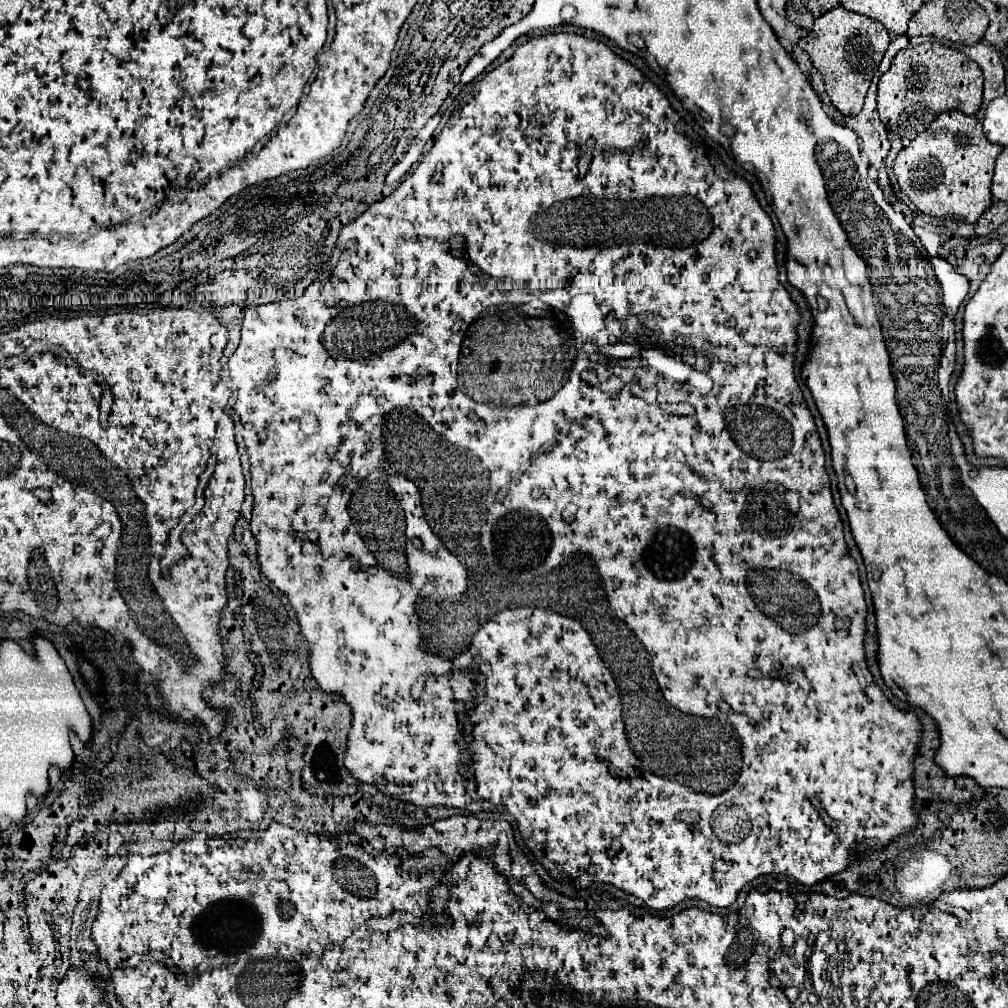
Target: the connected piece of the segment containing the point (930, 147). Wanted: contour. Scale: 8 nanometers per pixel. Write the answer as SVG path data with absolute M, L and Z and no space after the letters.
M958 109L944 111L898 153L892 171L898 177L900 189L924 215L974 223L992 203L990 183L1000 151L1000 145L984 137L982 123L976 117Z

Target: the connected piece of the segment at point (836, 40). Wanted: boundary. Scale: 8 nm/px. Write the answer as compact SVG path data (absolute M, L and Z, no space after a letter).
M838 5L836 9L818 17L812 31L802 37L798 45L808 53L812 65L822 73L832 105L842 115L858 115L864 105L870 79L878 71L878 65L890 45L890 35L878 21Z

